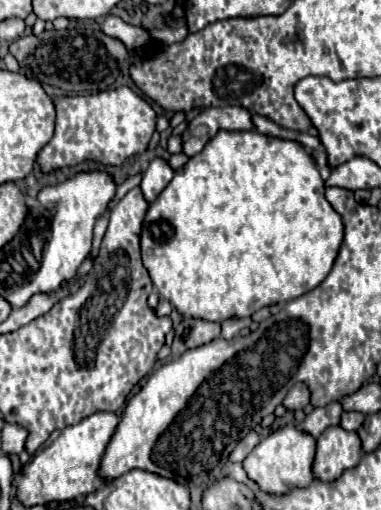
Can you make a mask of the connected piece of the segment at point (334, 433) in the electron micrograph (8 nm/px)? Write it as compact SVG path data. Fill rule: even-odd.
M340 425L328 427L316 439L314 475L322 481L334 481L342 471L356 467L362 457L362 443L356 431L344 431Z

